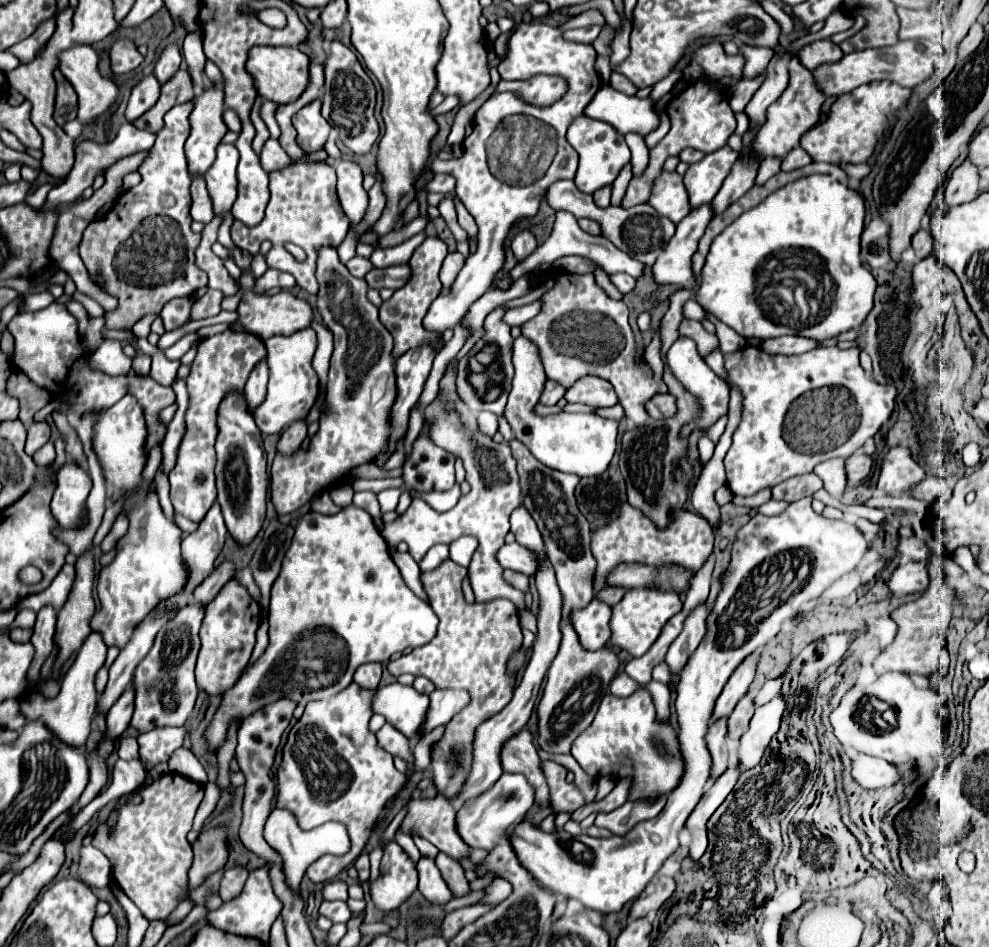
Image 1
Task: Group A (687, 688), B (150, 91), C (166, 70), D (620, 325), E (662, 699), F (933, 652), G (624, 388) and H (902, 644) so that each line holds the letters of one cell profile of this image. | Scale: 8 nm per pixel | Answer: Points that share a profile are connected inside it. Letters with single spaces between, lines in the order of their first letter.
A
B
C
D G
E
F H

